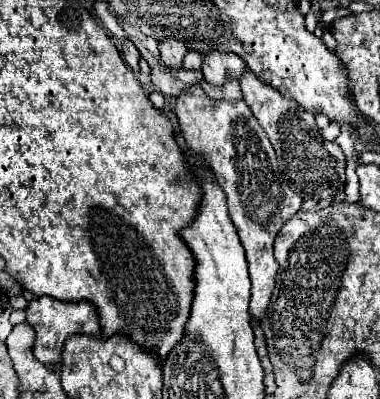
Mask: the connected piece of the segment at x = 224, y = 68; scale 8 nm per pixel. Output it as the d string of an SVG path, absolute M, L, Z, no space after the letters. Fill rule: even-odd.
M212 50L202 56L202 74L210 84L222 86L230 78L240 78L246 64L238 54L228 54L220 50Z

